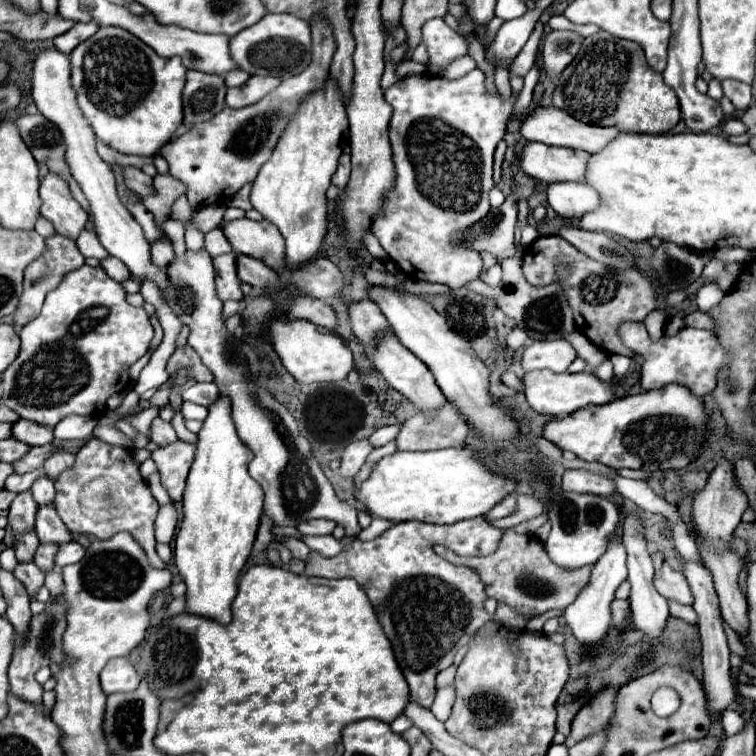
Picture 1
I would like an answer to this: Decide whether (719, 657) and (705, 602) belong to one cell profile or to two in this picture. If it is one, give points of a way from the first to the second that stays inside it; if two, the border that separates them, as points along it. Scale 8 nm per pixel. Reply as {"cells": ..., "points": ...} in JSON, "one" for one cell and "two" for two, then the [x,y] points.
{"cells":"one","points":[[709,631]]}

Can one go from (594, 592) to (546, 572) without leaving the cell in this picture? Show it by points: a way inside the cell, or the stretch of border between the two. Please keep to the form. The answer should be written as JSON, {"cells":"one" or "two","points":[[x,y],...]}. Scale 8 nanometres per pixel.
{"cells":"two","points":[[562,610],[563,607],[572,605],[576,601],[576,598],[579,596],[579,593],[589,584],[592,566]]}

